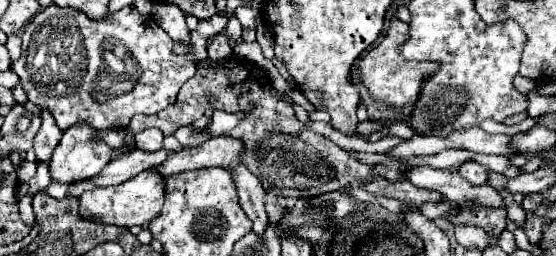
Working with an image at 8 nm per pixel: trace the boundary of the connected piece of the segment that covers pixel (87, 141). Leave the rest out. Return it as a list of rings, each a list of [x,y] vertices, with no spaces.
[[[77,122],[63,132],[63,138],[59,140],[59,144],[51,156],[49,172],[51,172],[53,180],[71,184],[71,182],[93,178],[107,166],[107,162],[111,162],[111,158],[113,158],[113,148],[97,136],[97,130],[93,126],[89,126],[87,122]]]

